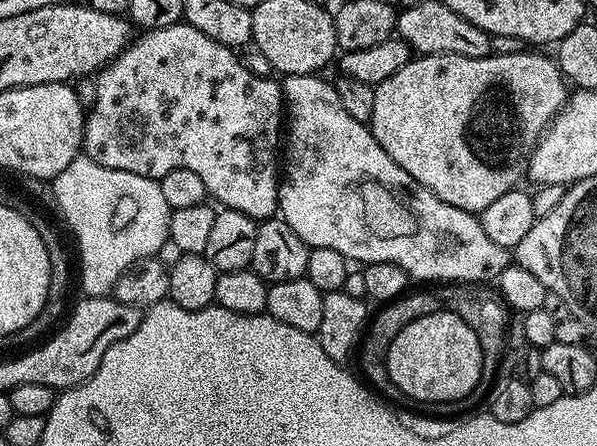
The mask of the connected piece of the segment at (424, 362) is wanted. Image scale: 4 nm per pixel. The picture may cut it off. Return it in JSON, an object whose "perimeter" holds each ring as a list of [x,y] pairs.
{"perimeter":[[[441,309],[426,317],[413,317],[410,325],[390,341],[388,371],[391,381],[409,401],[430,402],[432,387],[442,402],[453,403],[466,397],[482,377],[482,346],[474,329],[449,309]]]}

